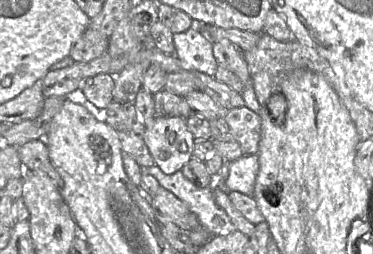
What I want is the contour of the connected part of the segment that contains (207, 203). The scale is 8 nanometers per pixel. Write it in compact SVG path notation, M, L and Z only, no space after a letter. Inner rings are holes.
M156 164L141 169L142 173L155 177L163 188L186 203L190 211L197 216L201 227L211 236L228 235L236 230L226 212L215 202L214 177L211 177L212 186L202 188L187 179L182 171L167 175Z

